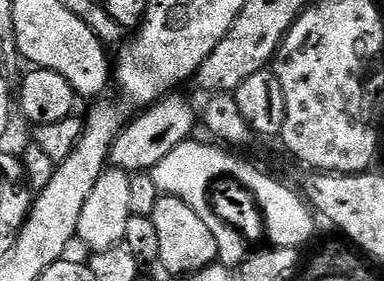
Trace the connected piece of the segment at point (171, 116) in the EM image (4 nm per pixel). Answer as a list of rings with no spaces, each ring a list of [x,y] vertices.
[[[166,96],[160,102],[142,109],[137,119],[126,121],[120,136],[109,153],[112,169],[124,170],[132,176],[142,172],[151,172],[167,152],[171,152],[179,144],[190,141],[194,137],[193,129],[199,126],[199,114],[185,98]]]

